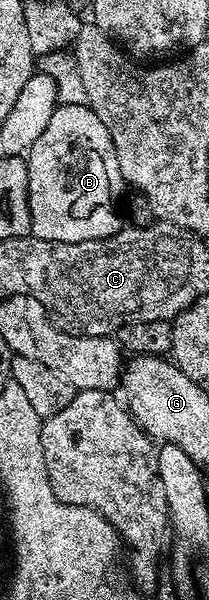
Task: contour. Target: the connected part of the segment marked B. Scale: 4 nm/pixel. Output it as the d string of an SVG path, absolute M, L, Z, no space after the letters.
M59 103L48 126L28 151L26 169L30 231L36 238L52 242L88 242L108 238L123 228L123 209L114 205L124 189L120 162L116 162L116 146L108 134L108 126L104 126L104 122L100 122L98 115L85 103Z

